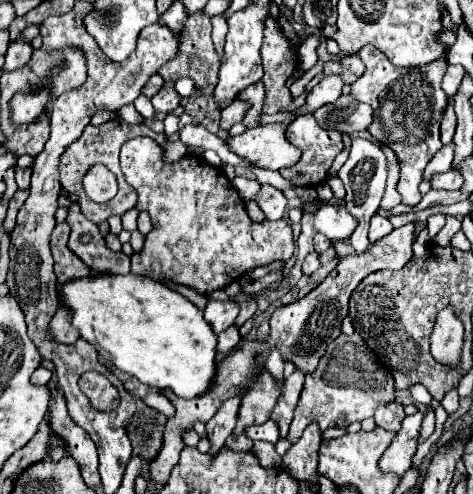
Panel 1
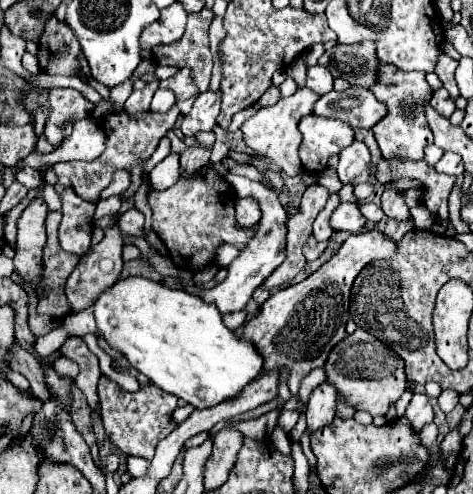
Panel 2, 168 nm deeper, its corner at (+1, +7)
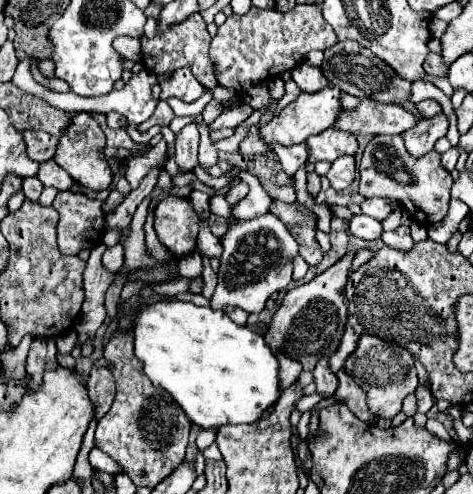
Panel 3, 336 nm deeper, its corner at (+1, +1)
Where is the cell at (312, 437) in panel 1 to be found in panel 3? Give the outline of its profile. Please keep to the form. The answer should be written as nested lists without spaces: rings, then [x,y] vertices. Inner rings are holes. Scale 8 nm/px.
[[[328,359],[318,363],[318,367],[314,369],[314,385],[316,385],[316,393],[322,395],[322,399],[330,399],[338,387],[338,379],[336,375],[330,373],[328,369]]]

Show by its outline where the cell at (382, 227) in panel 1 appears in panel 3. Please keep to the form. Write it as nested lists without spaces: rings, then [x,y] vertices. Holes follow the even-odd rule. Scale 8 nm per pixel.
[[[378,197],[366,199],[366,201],[360,205],[360,209],[362,209],[364,215],[370,215],[370,217],[374,217],[374,219],[378,219],[378,221],[386,219],[386,217],[390,215],[390,211],[392,211],[390,205],[388,205],[388,201],[386,201],[386,199],[378,199]]]

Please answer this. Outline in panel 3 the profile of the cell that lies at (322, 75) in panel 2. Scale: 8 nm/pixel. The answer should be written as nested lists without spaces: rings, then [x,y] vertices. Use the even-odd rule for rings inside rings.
[[[300,63],[298,67],[294,67],[292,71],[292,79],[296,81],[296,85],[306,91],[306,93],[316,93],[316,91],[322,91],[328,81],[326,77],[322,75],[320,67],[312,67],[308,63]]]

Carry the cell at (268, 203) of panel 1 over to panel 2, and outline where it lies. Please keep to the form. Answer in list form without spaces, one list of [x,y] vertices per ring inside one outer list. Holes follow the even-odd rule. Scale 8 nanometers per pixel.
[[[227,173],[225,178],[235,190],[237,197],[251,196],[258,199],[262,217],[258,221],[256,235],[252,237],[252,241],[248,241],[248,245],[240,251],[240,255],[226,267],[226,271],[228,271],[226,279],[222,283],[214,285],[212,289],[194,291],[194,293],[202,299],[210,299],[210,303],[214,303],[218,309],[222,309],[222,313],[232,313],[232,311],[244,309],[246,303],[252,299],[252,293],[266,281],[266,277],[270,277],[270,273],[278,265],[282,265],[282,261],[286,257],[284,251],[286,251],[286,221],[288,219],[286,219],[286,211],[284,211],[276,191],[270,191],[270,189],[262,187],[259,182],[250,181],[249,178],[232,173]]]

